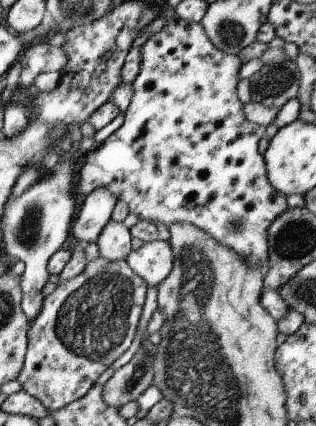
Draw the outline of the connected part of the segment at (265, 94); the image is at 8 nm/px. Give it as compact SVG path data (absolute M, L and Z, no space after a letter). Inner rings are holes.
M295 61L264 64L249 78L251 101L267 108L281 108L285 102L297 98L299 72Z

